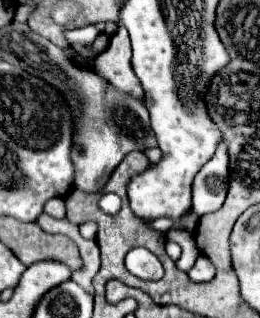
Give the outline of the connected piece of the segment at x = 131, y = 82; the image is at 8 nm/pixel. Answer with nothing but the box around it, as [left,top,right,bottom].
[96,26,144,98]

